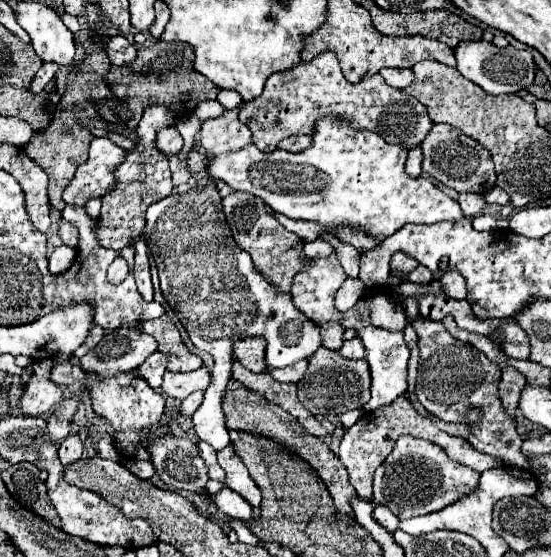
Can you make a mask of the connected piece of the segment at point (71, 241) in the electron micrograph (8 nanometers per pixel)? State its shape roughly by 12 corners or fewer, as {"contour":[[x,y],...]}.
{"contour":[[59,221],[59,233],[65,245],[77,247],[75,225]]}

